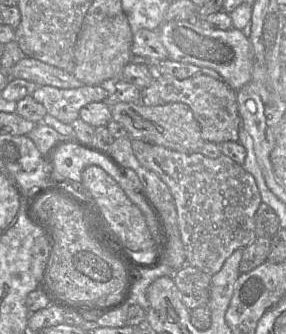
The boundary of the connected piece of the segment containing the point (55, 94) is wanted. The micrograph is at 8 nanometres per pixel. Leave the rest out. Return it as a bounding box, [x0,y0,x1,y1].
[32,86,110,124]

